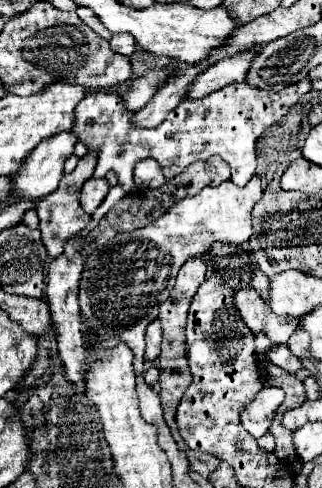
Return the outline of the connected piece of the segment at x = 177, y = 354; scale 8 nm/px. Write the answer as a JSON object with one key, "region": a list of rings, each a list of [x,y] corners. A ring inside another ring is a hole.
{"region":[[[198,256],[194,258],[188,258],[184,262],[184,266],[180,268],[178,272],[178,278],[176,278],[176,286],[174,290],[170,292],[168,300],[160,304],[160,314],[158,314],[158,320],[162,322],[162,330],[164,330],[164,340],[162,340],[162,354],[160,354],[160,398],[162,398],[162,408],[164,408],[164,414],[166,414],[166,422],[172,430],[172,436],[174,440],[178,442],[178,446],[184,450],[188,448],[186,442],[182,440],[178,428],[176,428],[176,408],[178,408],[178,402],[180,398],[184,396],[186,388],[190,386],[190,368],[188,368],[188,360],[186,360],[186,316],[188,316],[188,308],[190,308],[190,302],[198,290],[198,286],[204,282],[206,278],[206,262]]]}

